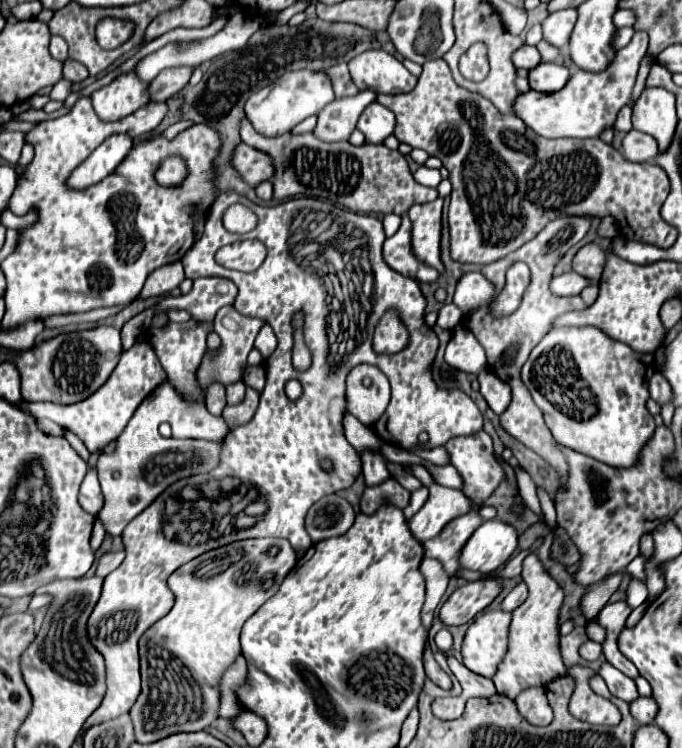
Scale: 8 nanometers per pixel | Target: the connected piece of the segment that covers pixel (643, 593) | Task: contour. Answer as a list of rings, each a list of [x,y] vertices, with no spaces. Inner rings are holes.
[[[633,578],[631,580],[631,586],[629,586],[629,592],[627,592],[627,604],[631,608],[637,608],[637,606],[641,606],[647,600],[647,594],[649,594],[647,592],[647,586]]]

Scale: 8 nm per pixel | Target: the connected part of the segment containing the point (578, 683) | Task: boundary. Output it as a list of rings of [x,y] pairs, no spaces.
[[[577,664],[577,666],[571,666],[567,670],[567,674],[573,676],[573,680],[575,680],[575,692],[569,702],[569,712],[575,718],[585,720],[589,724],[605,724],[605,726],[615,726],[621,720],[617,706],[613,702],[597,696],[591,690],[589,680],[597,674],[593,668]]]

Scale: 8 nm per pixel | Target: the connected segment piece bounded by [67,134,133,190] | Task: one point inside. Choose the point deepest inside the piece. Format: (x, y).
(102, 162)

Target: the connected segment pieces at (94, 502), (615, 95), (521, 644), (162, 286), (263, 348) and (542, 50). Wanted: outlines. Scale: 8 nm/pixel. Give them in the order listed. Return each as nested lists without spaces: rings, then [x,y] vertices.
[[[91,468],[79,488],[79,504],[83,504],[87,508],[89,514],[97,514],[103,506],[103,496],[101,496],[101,488],[99,488],[99,480],[97,480],[97,472],[95,468]]]
[[[645,30],[635,32],[633,40],[617,52],[613,62],[601,70],[601,72],[587,72],[587,70],[575,70],[567,84],[553,94],[543,92],[523,92],[513,102],[513,114],[521,118],[533,132],[537,132],[543,138],[595,138],[605,128],[613,126],[617,112],[629,104],[631,90],[637,78],[637,70],[641,64],[641,58],[647,52],[649,34]]]
[[[529,554],[523,560],[523,578],[529,586],[529,598],[513,612],[511,630],[509,630],[509,650],[499,664],[497,674],[493,676],[495,688],[499,694],[517,698],[523,690],[531,686],[547,686],[555,678],[565,676],[565,664],[559,654],[559,630],[557,618],[563,604],[561,586],[543,570],[539,558]]]
[[[173,262],[173,264],[165,264],[161,268],[157,268],[145,282],[141,296],[139,298],[149,298],[149,296],[159,296],[165,294],[173,288],[177,288],[183,282],[185,274],[183,274],[183,266],[181,262]]]
[[[265,324],[256,337],[254,348],[261,353],[263,360],[266,360],[269,354],[275,350],[275,346],[277,346],[277,338],[273,334],[273,328],[269,324]]]
[[[543,40],[537,44],[537,50],[539,50],[539,54],[541,54],[541,62],[555,62],[557,60],[557,54],[559,54],[559,50],[553,46],[549,46],[549,44],[545,44]]]

